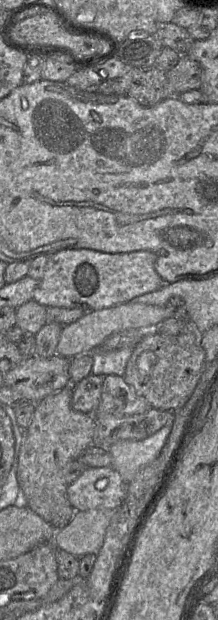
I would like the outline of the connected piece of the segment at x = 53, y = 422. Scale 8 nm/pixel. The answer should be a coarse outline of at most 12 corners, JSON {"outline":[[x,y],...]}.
{"outline":[[71,383],[36,403],[20,503],[56,531],[78,512],[65,469],[93,444]]}

